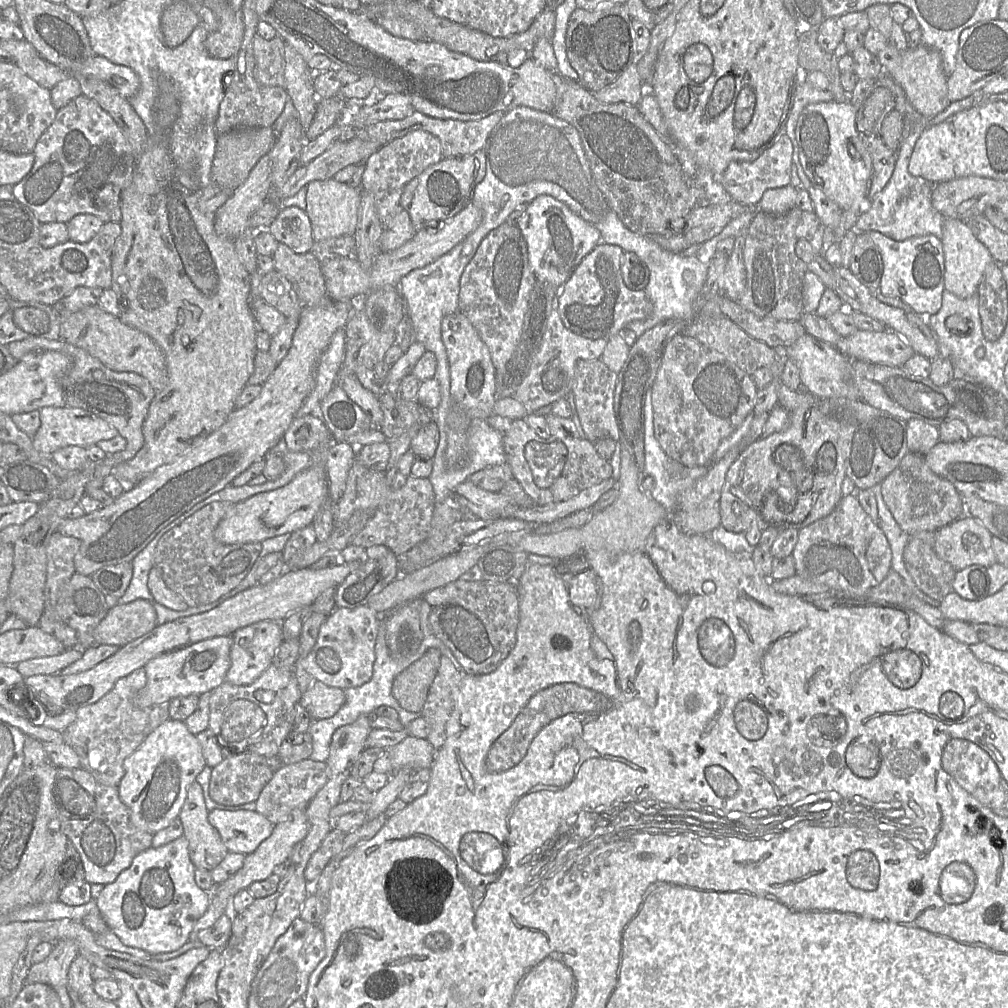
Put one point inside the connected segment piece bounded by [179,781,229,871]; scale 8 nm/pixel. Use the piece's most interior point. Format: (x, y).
(206, 849)

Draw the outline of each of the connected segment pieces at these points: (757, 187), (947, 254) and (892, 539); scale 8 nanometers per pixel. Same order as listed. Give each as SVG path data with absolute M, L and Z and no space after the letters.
M784 133L769 149L752 162L731 162L724 173L717 177L718 183L724 188L732 201L738 202L750 208L757 209L764 192L769 189L777 189L791 185L793 144Z
M943 219L941 241L944 253L944 289L961 299L968 298L977 292L987 265L994 260L989 250L974 237L961 219Z
M880 483L866 490L871 492L875 496L877 501L879 515L878 526L886 536L892 553L891 569L893 569L902 577L905 584L911 589L911 591L914 593L914 595L916 595L919 600L932 607L939 608L940 601L932 599L931 597L924 594L916 586L913 578L906 569L904 561L904 549L909 541L910 535L900 528L889 508L885 504L881 494Z

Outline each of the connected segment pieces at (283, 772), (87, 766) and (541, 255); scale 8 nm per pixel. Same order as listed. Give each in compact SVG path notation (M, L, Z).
M308 758L294 764L282 764L263 788L256 801L256 811L276 825L285 820L294 809L307 808L309 802L326 784L327 780L328 765L326 762Z
M144 668L133 671L119 679L112 690L100 700L76 710L75 721L62 731L64 743L69 745L79 756L80 768L89 772L102 785L118 787L124 776L124 760L140 747L149 734L170 719L169 702L147 708L138 708L134 705L135 697L145 687L146 683L147 677Z
M539 195L530 202L516 225L527 243L529 264L536 279L549 282L558 289L581 261L599 243L603 243L597 228L549 195Z

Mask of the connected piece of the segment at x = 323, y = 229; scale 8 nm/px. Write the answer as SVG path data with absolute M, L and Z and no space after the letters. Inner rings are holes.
M334 178L314 180L306 188L305 212L311 222L314 241L353 235L358 220L361 189L350 187L347 183L338 182Z

